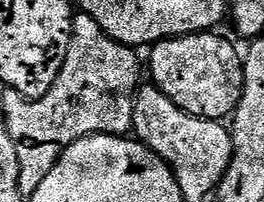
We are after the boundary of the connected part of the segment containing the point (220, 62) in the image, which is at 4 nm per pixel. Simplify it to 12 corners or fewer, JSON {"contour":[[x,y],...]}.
{"contour":[[220,32],[148,50],[152,84],[183,111],[224,122],[245,90]]}

